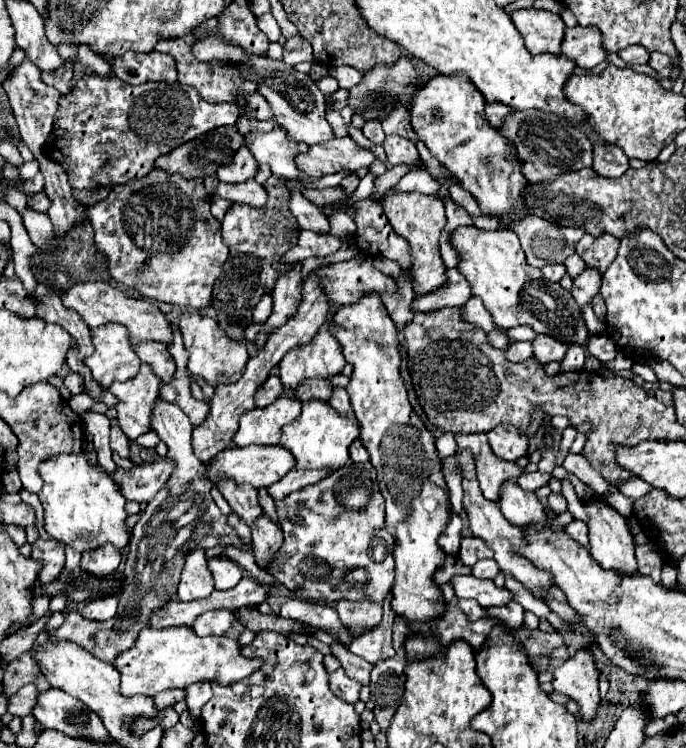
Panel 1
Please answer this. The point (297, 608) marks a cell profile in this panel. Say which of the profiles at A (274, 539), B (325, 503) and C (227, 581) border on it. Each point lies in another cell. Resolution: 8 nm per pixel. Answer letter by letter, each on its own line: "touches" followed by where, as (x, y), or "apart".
A: apart
B: touches (314, 601)
C: apart

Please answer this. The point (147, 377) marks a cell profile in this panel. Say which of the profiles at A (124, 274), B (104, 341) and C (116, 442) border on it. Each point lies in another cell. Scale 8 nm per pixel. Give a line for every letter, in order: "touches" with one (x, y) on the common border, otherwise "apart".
A: apart
B: touches (126, 379)
C: touches (123, 431)

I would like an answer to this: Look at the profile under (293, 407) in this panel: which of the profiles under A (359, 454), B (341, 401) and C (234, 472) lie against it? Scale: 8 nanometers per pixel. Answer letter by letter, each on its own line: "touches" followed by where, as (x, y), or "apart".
A: apart
B: apart
C: touches (256, 444)

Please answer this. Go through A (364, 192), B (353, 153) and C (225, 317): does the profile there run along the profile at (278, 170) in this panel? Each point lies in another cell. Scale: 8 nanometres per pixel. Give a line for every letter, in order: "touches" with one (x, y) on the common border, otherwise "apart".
A: apart
B: touches (296, 162)
C: touches (282, 179)

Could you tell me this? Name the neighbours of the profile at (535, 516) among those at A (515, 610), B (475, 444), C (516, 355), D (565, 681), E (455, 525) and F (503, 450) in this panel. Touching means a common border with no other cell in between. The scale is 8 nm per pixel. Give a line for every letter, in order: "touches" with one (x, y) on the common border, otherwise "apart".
A: apart
B: touches (501, 486)
C: apart
D: apart
E: apart
F: apart

